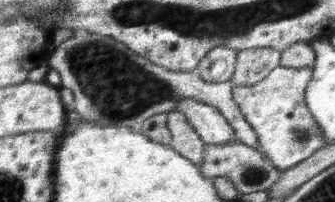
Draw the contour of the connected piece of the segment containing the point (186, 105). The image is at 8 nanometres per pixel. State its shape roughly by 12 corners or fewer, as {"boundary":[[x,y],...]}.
{"boundary":[[187,98],[183,111],[206,145],[239,142],[214,106]]}

